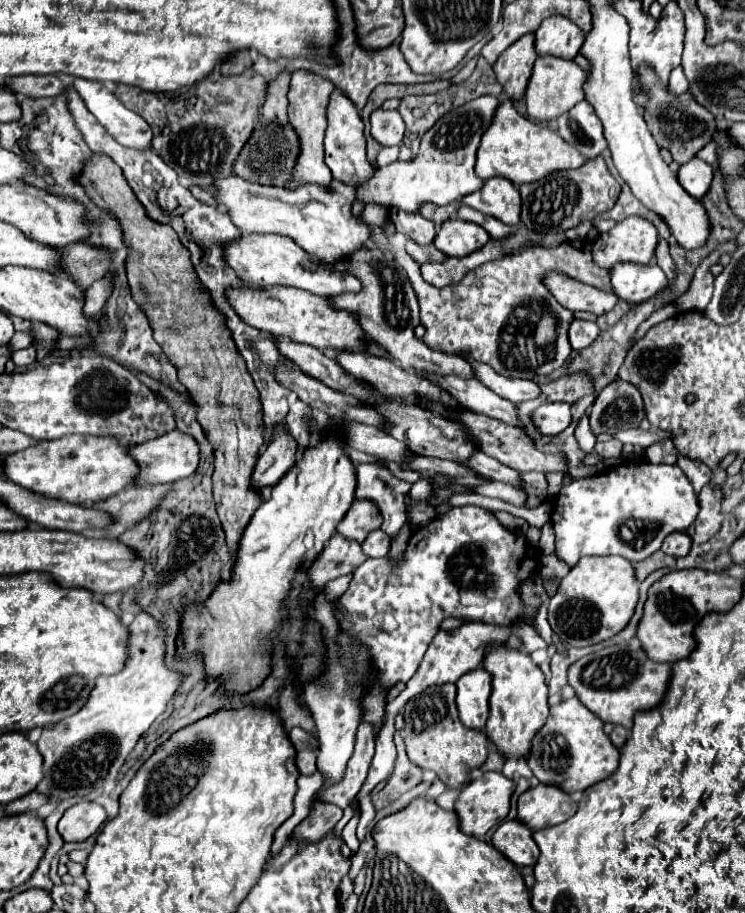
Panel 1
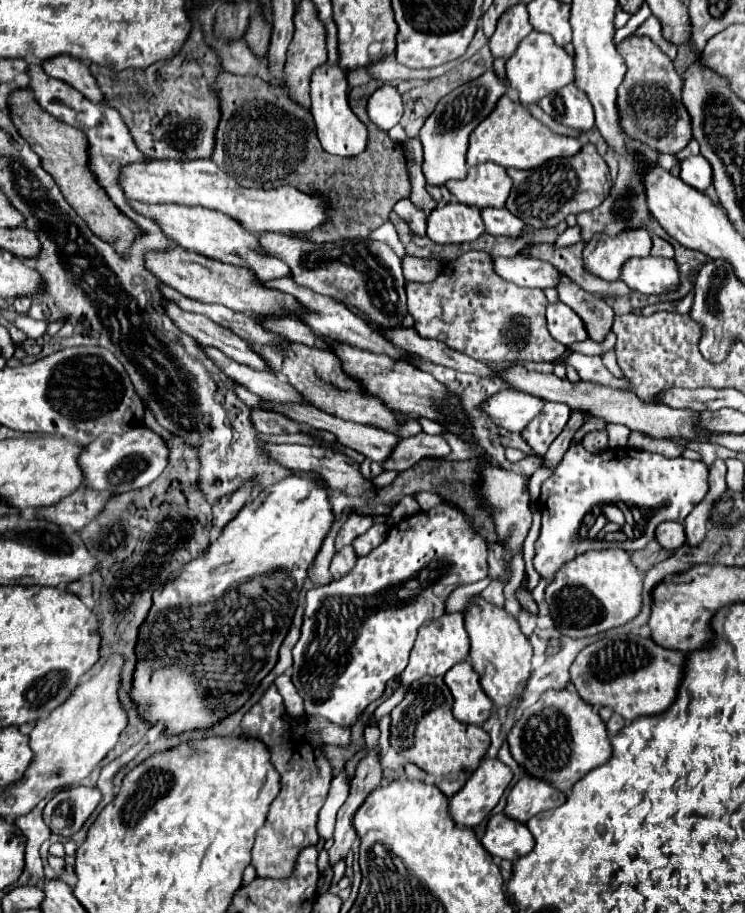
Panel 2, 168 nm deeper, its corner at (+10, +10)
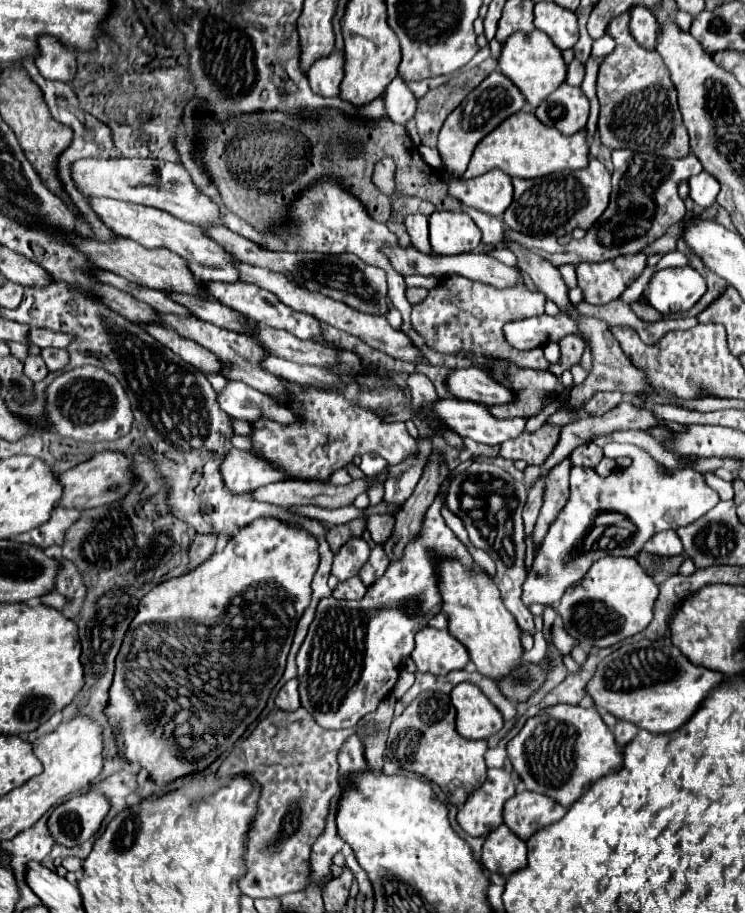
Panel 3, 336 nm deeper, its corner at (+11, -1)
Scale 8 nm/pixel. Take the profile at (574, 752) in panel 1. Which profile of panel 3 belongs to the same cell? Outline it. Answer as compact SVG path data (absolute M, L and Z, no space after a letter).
M570 704L550 706L544 712L540 712L538 716L530 718L524 724L524 728L520 730L520 734L508 742L508 758L530 792L544 794L566 808L572 806L596 780L600 780L602 776L614 774L614 772L622 770L622 766L624 766L622 746L616 744L614 734L602 722L598 710L596 708L570 706Z

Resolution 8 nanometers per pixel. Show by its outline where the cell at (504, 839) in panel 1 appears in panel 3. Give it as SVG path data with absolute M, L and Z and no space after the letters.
M502 824L484 840L482 864L496 874L510 876L512 872L526 868L526 842Z

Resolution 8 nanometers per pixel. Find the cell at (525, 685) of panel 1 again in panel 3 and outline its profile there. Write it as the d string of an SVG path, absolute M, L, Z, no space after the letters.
M442 558L442 562L438 562L438 590L442 594L442 612L448 618L450 634L466 646L478 672L494 680L510 674L522 656L520 628L502 604L494 578L476 564L462 566L462 562L454 562L454 558Z

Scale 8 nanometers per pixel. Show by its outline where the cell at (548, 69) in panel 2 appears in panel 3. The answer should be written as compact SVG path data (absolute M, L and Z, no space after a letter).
M534 30L530 34L512 34L502 46L498 70L506 74L522 90L526 102L532 108L536 108L548 94L552 94L566 80L566 62L562 58L562 52L540 30Z

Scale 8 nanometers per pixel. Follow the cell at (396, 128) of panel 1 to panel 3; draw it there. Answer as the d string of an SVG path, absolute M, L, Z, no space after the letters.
M398 76L390 82L390 86L386 88L386 94L384 94L384 102L386 102L386 112L388 112L388 118L396 124L406 124L414 112L416 112L416 98L414 94L410 92L408 84Z

